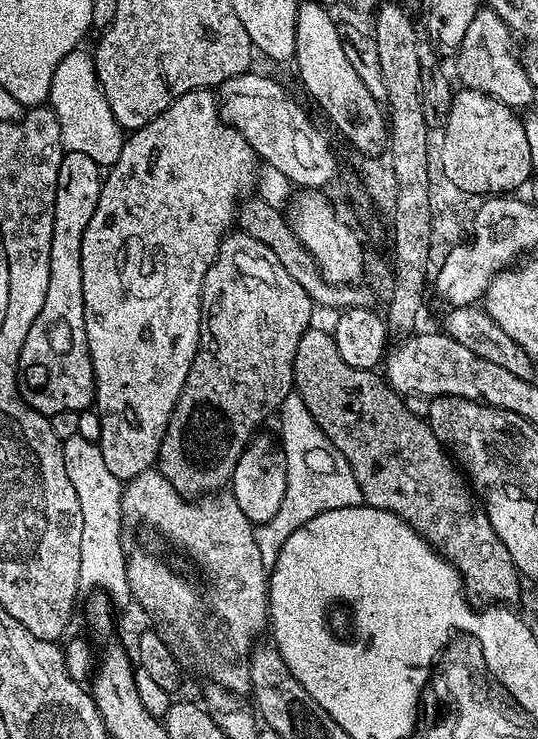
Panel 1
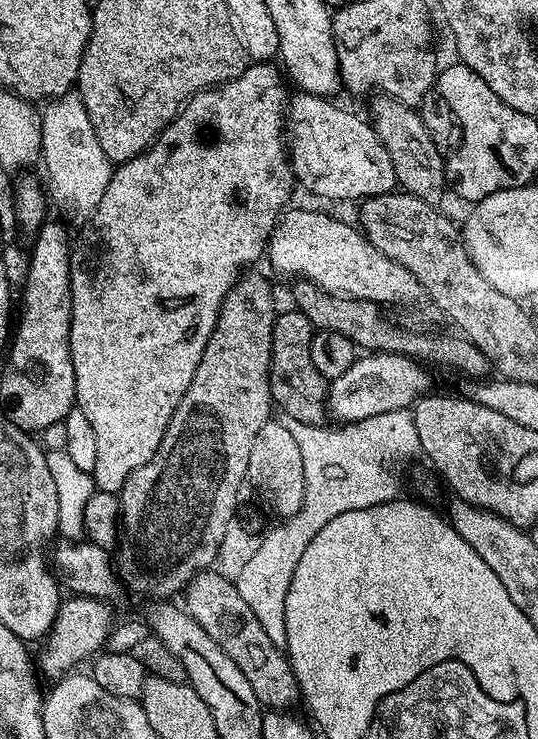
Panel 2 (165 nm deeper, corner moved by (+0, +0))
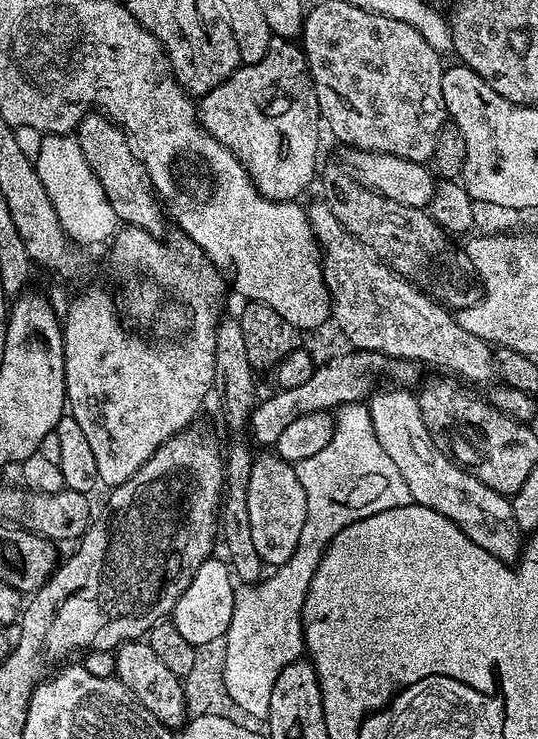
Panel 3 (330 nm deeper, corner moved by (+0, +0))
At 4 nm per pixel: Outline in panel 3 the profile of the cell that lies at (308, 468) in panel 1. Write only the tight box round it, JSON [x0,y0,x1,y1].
[223,402,413,720]

